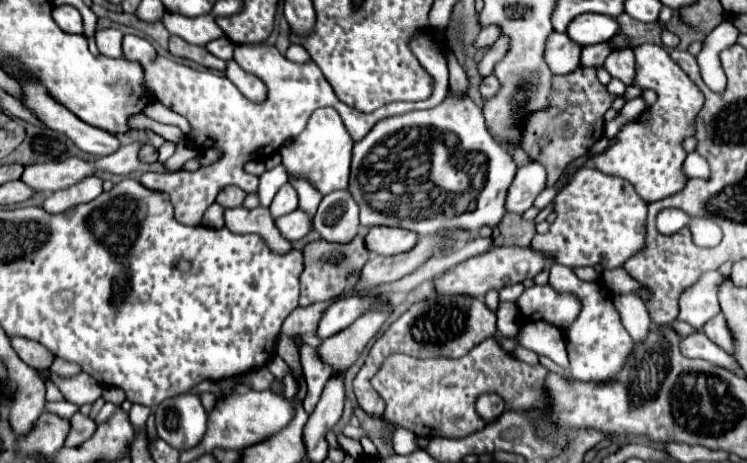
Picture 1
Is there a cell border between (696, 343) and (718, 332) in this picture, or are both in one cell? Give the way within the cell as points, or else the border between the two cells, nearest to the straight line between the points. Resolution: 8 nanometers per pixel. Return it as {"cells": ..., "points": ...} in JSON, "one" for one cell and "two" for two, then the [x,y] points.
{"cells":"two","points":[[702,331],[707,335],[707,338],[709,338],[709,340],[712,340],[719,348],[722,348],[726,353],[729,353],[729,356],[734,357]]}

